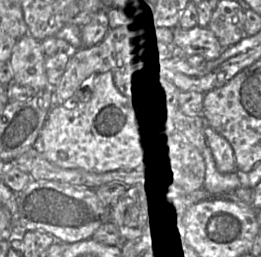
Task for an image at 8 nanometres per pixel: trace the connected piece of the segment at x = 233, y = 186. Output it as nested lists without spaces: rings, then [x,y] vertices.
[[[208,146],[203,150],[202,156],[205,161],[206,170],[204,189],[214,197],[233,193],[242,186],[242,182],[245,183],[245,177],[242,177],[242,172],[239,172],[240,175],[236,172],[227,174],[220,173],[216,168],[212,151]]]

